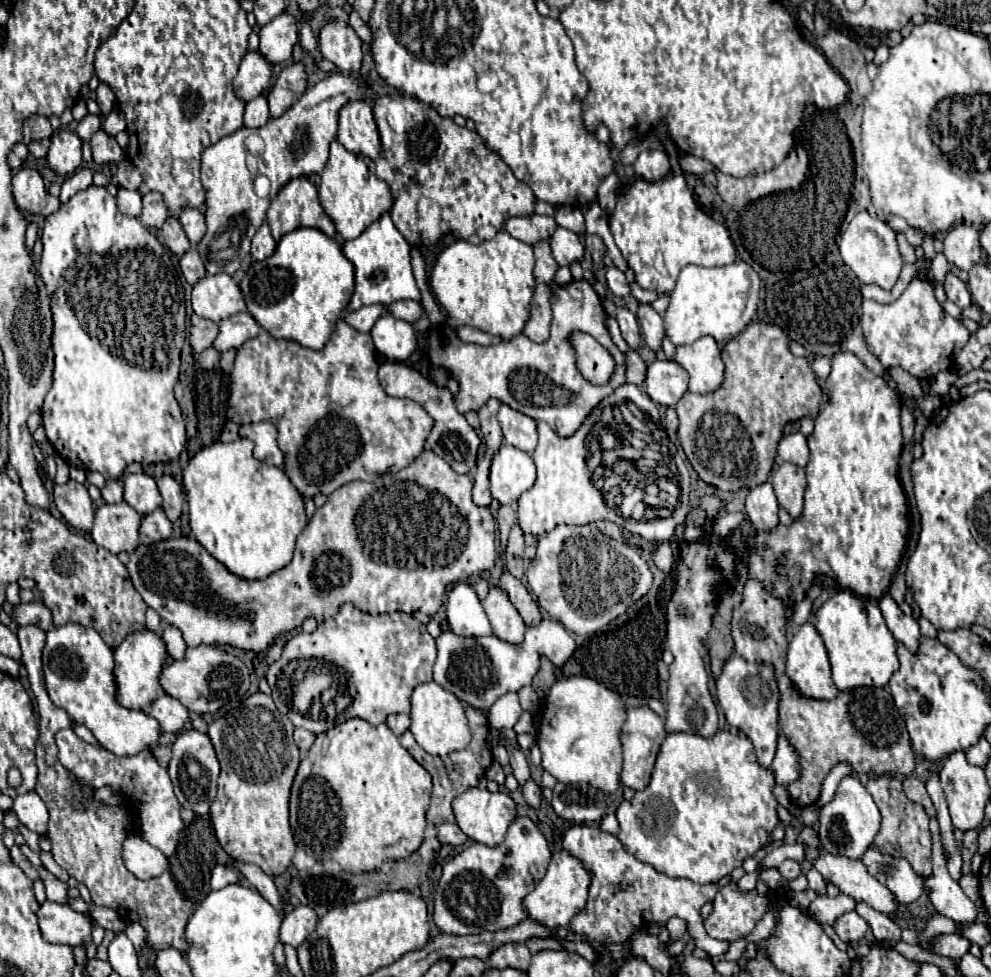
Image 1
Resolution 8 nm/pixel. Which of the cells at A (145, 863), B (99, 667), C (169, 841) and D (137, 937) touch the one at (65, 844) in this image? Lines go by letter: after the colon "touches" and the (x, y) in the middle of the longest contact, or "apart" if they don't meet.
A: touches (132, 872)
B: touches (45, 684)
C: touches (64, 766)
D: touches (142, 927)

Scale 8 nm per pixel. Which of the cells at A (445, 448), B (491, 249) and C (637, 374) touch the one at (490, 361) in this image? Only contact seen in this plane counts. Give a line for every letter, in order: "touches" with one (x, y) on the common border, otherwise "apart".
A: touches (457, 406)
B: touches (512, 337)
C: touches (626, 368)

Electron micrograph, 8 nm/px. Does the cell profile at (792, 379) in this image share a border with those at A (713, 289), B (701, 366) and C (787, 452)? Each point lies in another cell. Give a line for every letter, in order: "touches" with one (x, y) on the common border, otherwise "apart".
A: touches (737, 334)
B: touches (723, 377)
C: touches (775, 450)

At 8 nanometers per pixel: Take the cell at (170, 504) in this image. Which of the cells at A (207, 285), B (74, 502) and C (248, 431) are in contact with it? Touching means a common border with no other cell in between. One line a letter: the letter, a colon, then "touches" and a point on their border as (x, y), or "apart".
A: apart
B: apart
C: apart

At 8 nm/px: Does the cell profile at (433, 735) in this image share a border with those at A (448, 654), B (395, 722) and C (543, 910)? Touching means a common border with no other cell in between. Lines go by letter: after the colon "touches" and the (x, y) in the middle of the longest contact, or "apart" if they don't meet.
A: touches (449, 691)
B: touches (410, 721)
C: apart

